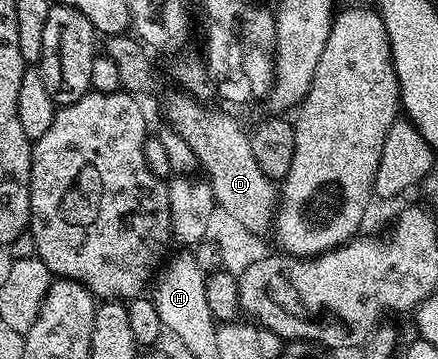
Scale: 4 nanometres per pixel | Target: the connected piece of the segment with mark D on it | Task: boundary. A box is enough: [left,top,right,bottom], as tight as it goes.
[165,92,279,235]

